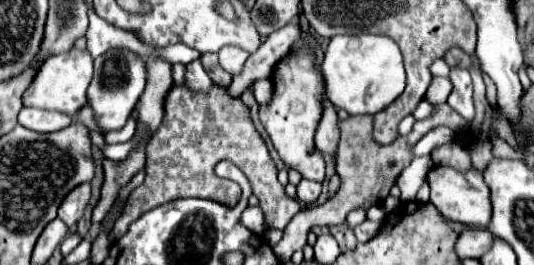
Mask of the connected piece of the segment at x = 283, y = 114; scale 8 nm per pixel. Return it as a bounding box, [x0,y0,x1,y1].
[259,47,325,181]

